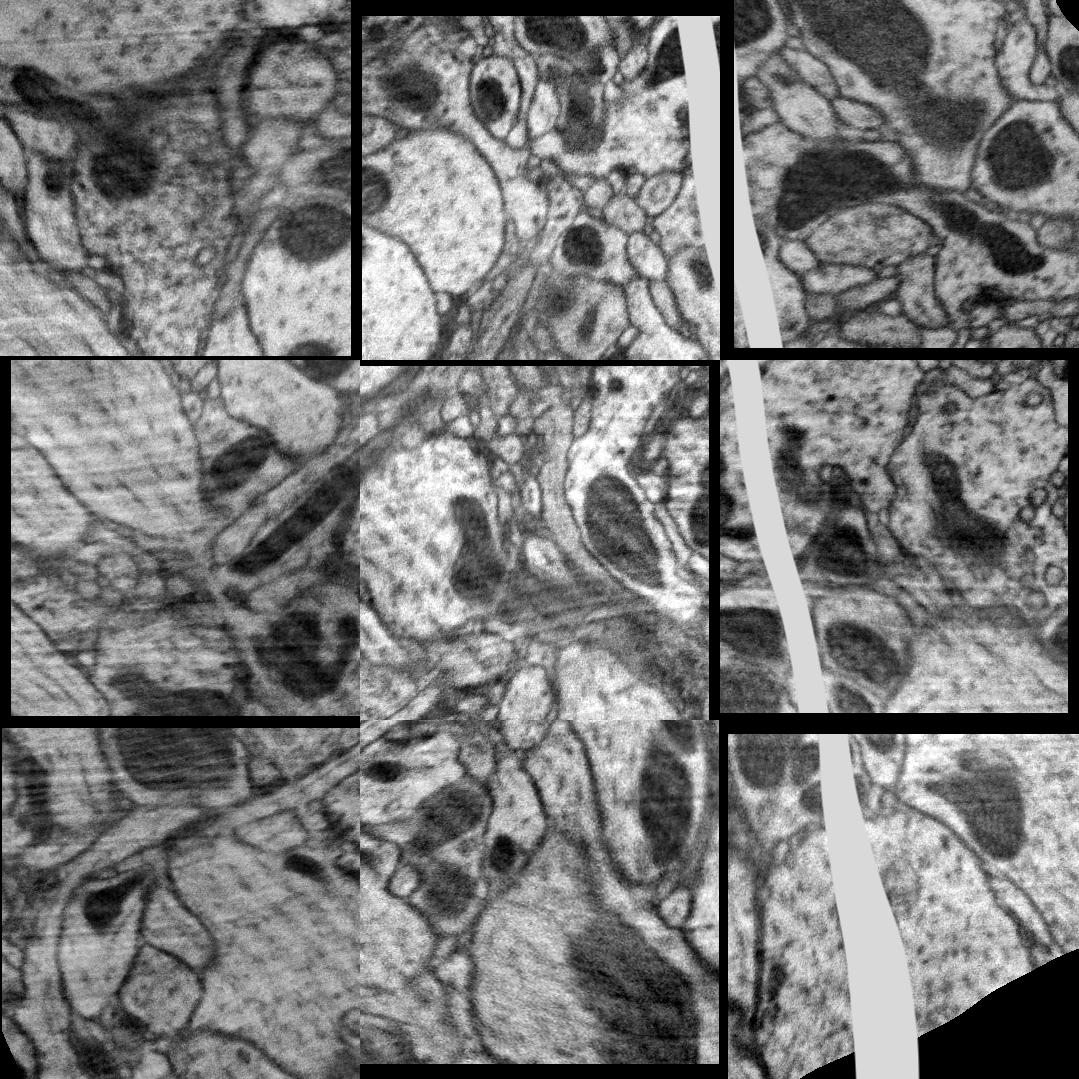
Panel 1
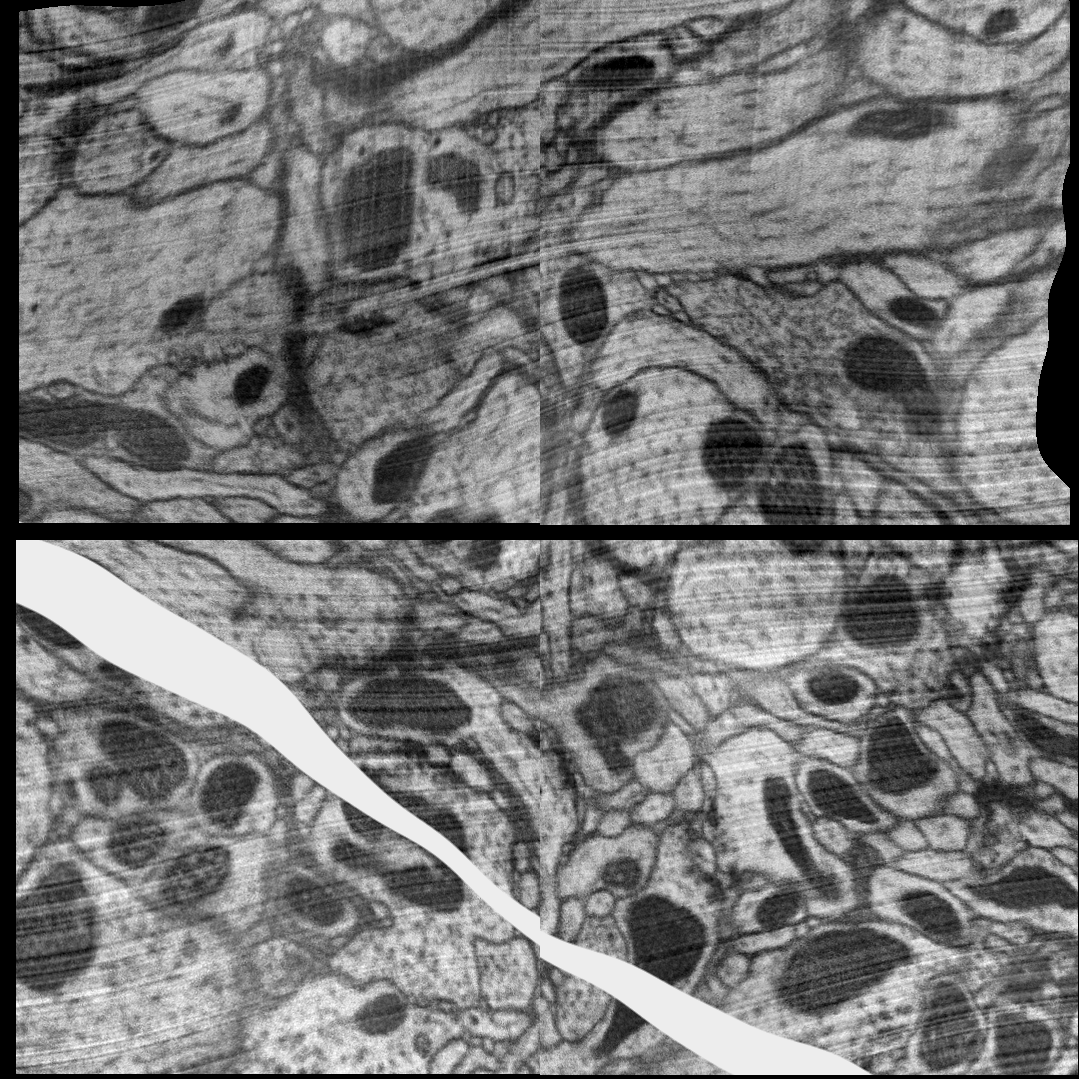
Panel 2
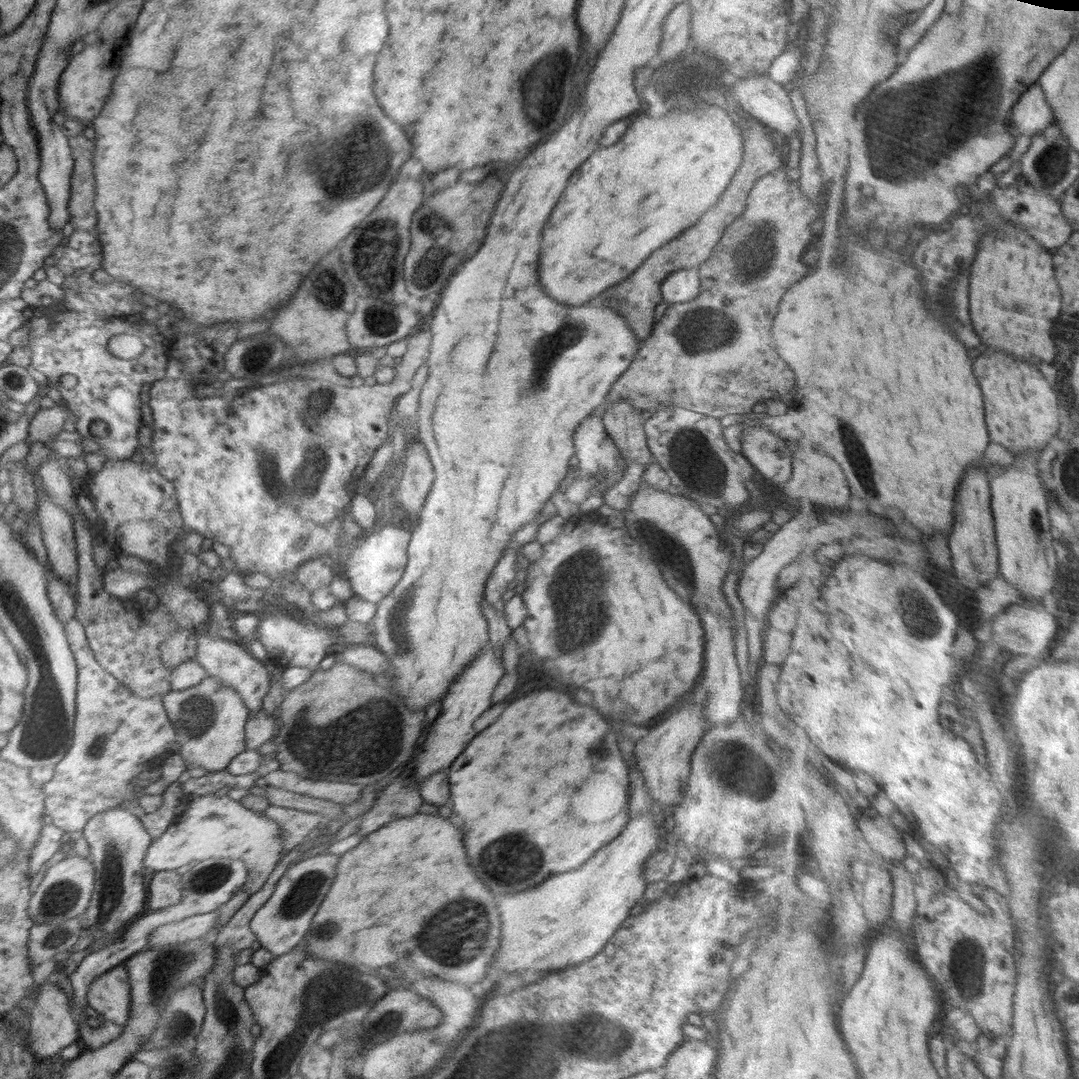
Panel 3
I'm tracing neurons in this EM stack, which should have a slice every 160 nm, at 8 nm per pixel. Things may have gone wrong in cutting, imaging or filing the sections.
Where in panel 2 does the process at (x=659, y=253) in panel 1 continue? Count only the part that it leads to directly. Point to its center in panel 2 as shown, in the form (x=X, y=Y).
(x=657, y=807)

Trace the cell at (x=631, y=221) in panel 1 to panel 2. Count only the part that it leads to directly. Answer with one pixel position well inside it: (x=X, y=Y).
(x=689, y=794)

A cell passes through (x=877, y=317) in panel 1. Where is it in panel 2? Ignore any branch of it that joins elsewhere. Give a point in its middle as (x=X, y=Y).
(x=507, y=974)

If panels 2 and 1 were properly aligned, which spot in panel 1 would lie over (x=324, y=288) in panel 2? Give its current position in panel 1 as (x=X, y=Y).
(x=248, y=761)

